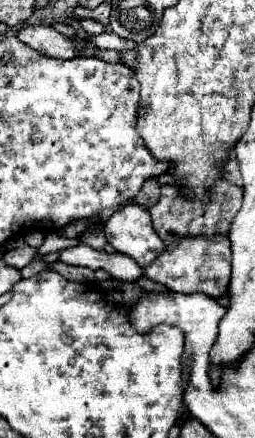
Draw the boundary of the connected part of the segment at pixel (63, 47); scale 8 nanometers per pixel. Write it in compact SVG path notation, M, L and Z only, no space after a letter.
M26 26L18 32L18 38L36 48L38 52L46 54L46 56L52 56L52 58L78 58L82 56L82 52L76 48L76 44L62 36L60 32L56 32L52 26Z

